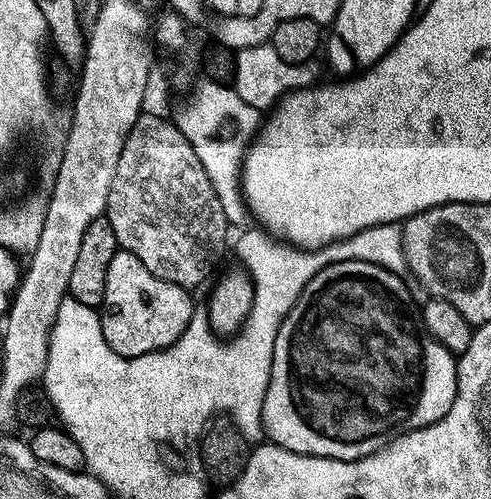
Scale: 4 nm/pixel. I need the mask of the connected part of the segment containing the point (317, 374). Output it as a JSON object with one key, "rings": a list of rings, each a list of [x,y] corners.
{"rings":[[[368,261],[330,263],[304,285],[276,333],[262,425],[269,442],[301,455],[363,459],[408,431],[440,421],[456,397],[455,356],[420,326],[420,311],[409,303],[407,280]]]}

